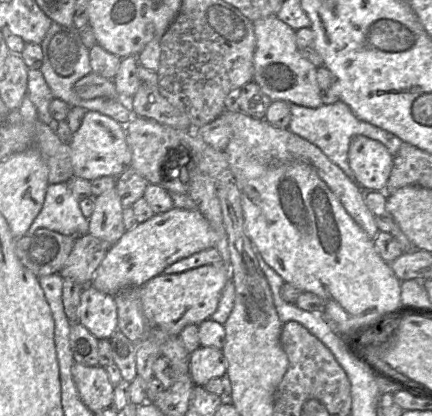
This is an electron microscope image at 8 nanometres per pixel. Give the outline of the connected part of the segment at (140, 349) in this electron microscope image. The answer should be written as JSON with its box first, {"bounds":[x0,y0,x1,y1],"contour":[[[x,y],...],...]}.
{"bounds":[136,261,230,384],"contour":[[[224,261],[212,265],[204,265],[198,268],[187,270],[176,274],[162,273],[157,275],[141,286],[140,297],[144,316],[148,323],[148,332],[146,337],[136,344],[136,368],[137,375],[147,384],[154,378],[153,364],[161,356],[160,346],[168,338],[178,336],[187,325],[199,325],[209,319],[217,310],[222,290],[230,279],[230,267],[225,265]]]}

